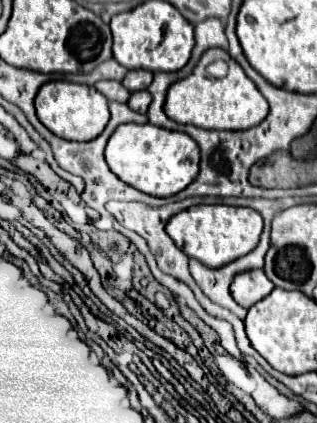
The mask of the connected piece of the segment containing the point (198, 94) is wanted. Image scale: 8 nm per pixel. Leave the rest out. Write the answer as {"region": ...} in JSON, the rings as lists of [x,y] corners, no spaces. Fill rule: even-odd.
{"region":[[[209,49],[203,53],[199,65],[187,79],[181,79],[169,87],[167,101],[165,101],[165,113],[167,117],[183,125],[195,125],[203,129],[243,131],[243,129],[251,129],[259,125],[267,117],[269,105],[265,97],[259,93],[259,89],[255,87],[255,83],[243,73],[239,63],[233,61],[227,51]],[[217,59],[223,59],[229,65],[229,73],[223,79],[217,79],[207,73],[207,65]]]}

